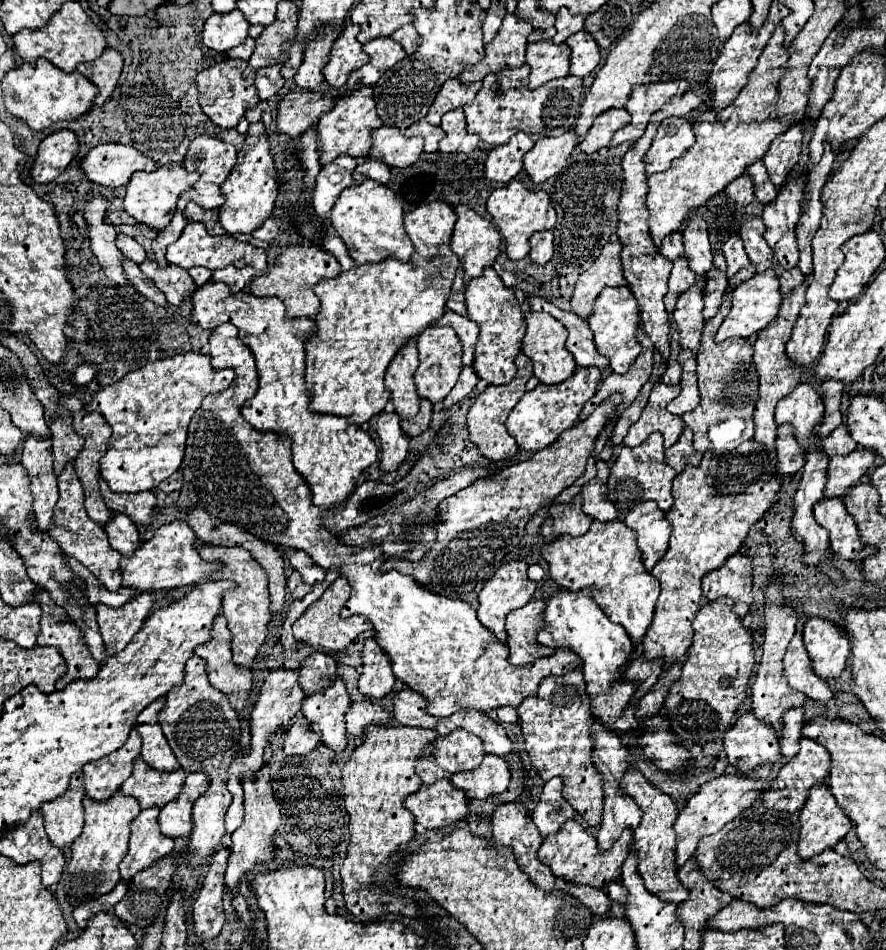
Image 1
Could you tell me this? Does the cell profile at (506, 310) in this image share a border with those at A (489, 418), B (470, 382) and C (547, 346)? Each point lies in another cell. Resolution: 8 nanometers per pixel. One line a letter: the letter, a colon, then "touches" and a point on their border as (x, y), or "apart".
A: touches (513, 377)
B: touches (476, 372)
C: touches (524, 332)

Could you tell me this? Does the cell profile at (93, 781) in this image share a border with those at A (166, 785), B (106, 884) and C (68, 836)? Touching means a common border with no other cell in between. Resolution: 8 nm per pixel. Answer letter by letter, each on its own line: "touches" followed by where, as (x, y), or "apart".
A: touches (130, 774)
B: touches (100, 800)
C: touches (83, 782)

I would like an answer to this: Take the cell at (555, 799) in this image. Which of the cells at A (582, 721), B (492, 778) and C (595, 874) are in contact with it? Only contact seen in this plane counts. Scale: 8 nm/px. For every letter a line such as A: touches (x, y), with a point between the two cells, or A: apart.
A: touches (562, 792)
B: apart
C: touches (559, 827)

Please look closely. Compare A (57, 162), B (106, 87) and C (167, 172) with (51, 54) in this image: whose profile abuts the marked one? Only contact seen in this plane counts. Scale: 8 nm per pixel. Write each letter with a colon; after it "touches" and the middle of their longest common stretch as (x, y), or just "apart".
A: apart
B: touches (92, 60)
C: apart

